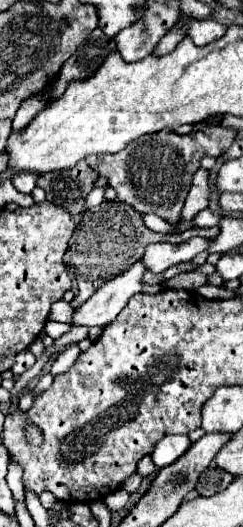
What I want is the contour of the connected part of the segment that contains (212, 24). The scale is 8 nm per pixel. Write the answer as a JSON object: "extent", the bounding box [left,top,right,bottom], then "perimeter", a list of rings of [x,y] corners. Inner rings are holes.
{"extent":[185,18,227,46],"perimeter":[[[209,18],[209,20],[189,20],[185,36],[191,38],[195,46],[205,46],[223,38],[225,32],[227,32],[225,24],[219,24],[217,20]]]}

